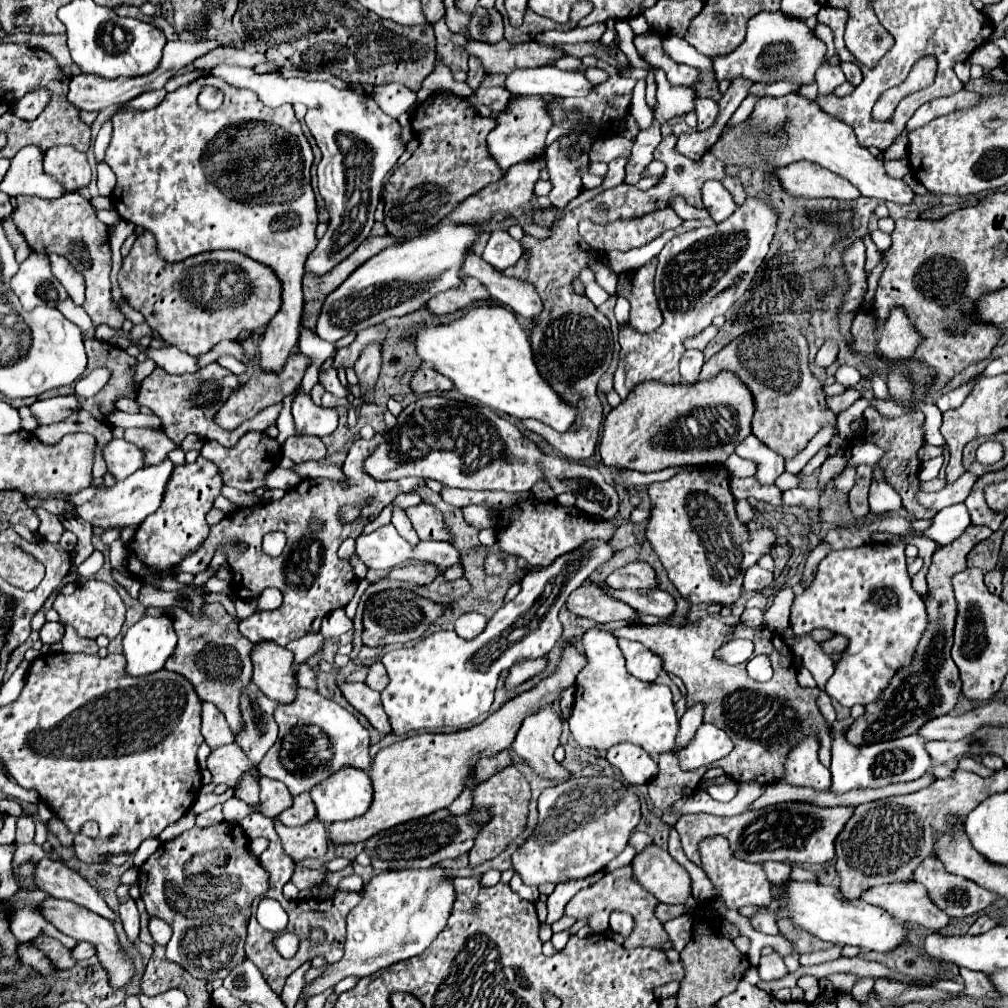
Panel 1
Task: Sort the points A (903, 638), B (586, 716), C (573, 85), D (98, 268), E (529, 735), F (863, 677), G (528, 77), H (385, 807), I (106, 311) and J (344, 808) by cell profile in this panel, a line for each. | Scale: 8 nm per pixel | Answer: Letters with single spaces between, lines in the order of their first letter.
A F
B
C G
D I
E
H
J

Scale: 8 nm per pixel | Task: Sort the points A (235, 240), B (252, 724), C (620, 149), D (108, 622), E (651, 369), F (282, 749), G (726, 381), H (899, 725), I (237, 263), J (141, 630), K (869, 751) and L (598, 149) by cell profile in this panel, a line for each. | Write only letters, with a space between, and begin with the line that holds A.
A
B
C L
D
E
F
G
H
I
J
K

